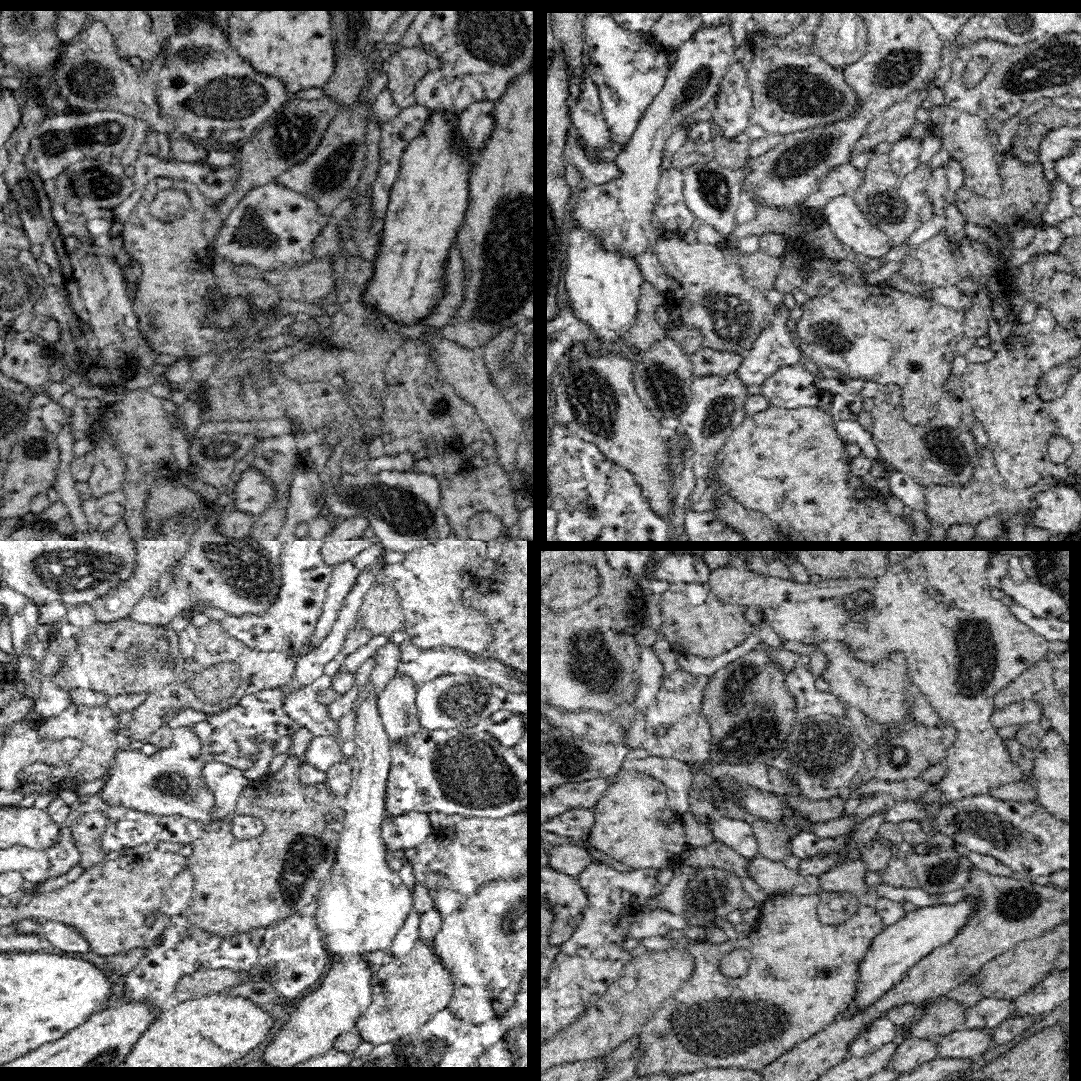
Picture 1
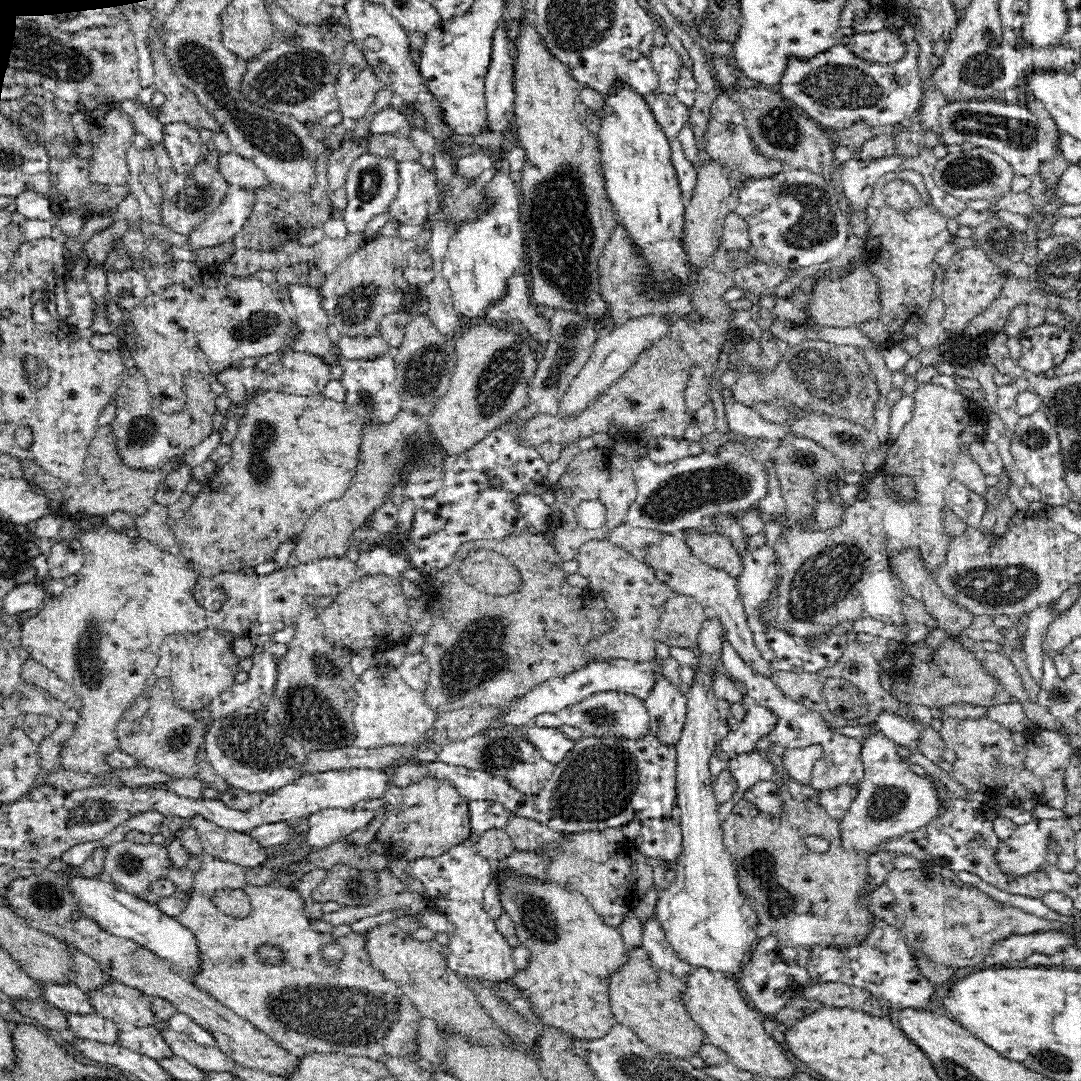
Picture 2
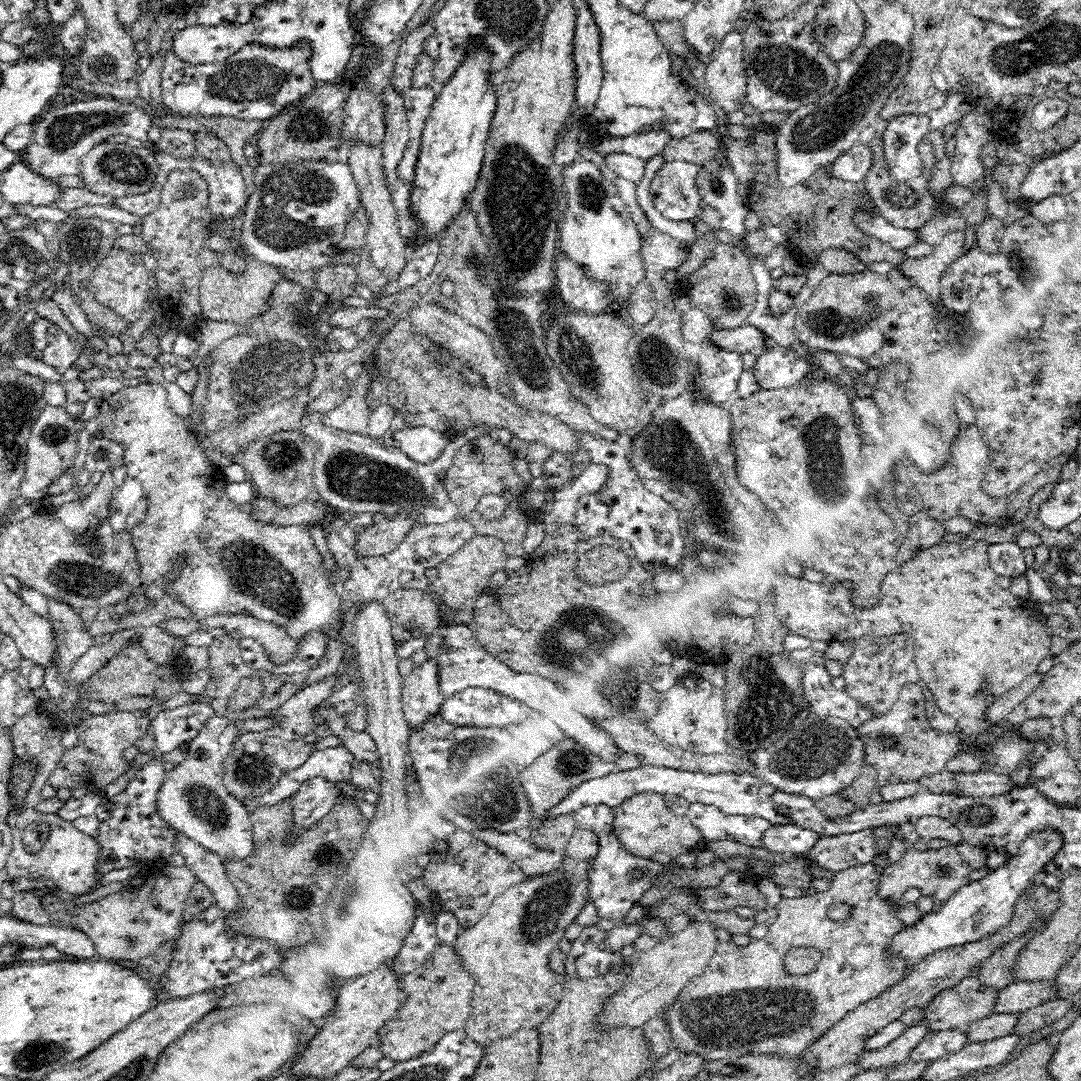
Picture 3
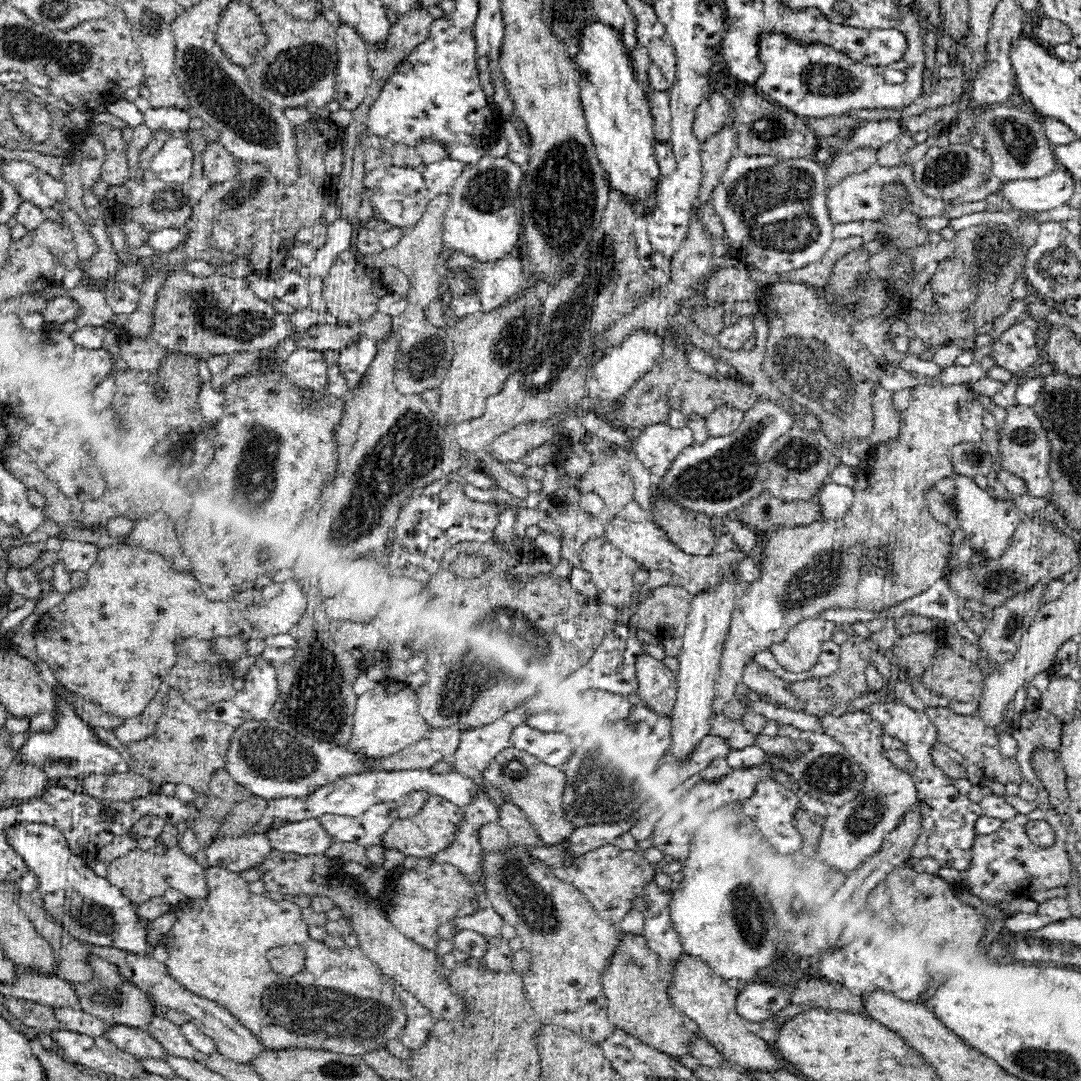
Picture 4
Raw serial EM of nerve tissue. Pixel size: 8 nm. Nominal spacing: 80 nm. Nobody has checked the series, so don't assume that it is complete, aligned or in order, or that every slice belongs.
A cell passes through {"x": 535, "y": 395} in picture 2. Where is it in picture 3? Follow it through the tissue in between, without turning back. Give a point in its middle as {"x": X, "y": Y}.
{"x": 464, "y": 280}

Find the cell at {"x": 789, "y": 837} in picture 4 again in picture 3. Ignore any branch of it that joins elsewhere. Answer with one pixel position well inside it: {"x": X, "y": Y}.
{"x": 318, "y": 795}

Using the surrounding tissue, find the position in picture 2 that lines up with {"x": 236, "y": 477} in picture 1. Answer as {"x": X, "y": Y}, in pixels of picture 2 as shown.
{"x": 836, "y": 466}

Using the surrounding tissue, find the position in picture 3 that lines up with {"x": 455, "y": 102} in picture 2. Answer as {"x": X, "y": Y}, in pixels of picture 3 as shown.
{"x": 631, "y": 97}

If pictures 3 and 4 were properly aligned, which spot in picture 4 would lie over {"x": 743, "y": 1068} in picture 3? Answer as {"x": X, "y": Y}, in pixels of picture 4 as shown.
{"x": 339, "y": 1068}

